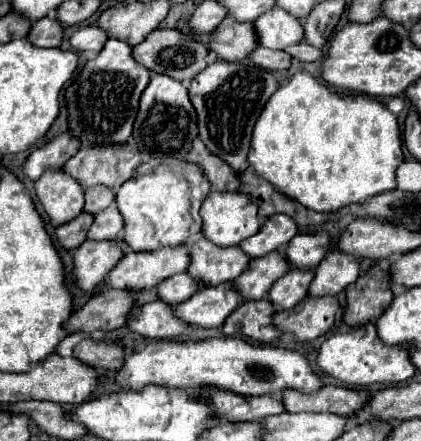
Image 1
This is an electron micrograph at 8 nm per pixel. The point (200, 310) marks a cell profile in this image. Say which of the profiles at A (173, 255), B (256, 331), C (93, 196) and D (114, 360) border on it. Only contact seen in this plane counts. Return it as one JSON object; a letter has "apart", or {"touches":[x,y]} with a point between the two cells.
{"A":"apart","B":{"touches":[229,314]},"C":"apart","D":"apart"}

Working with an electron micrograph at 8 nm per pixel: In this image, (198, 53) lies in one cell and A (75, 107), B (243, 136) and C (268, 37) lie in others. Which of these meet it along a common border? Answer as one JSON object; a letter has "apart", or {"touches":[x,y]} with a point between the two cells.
{"A":{"touches":[139,63]},"B":{"touches":[197,74]},"C":"apart"}

